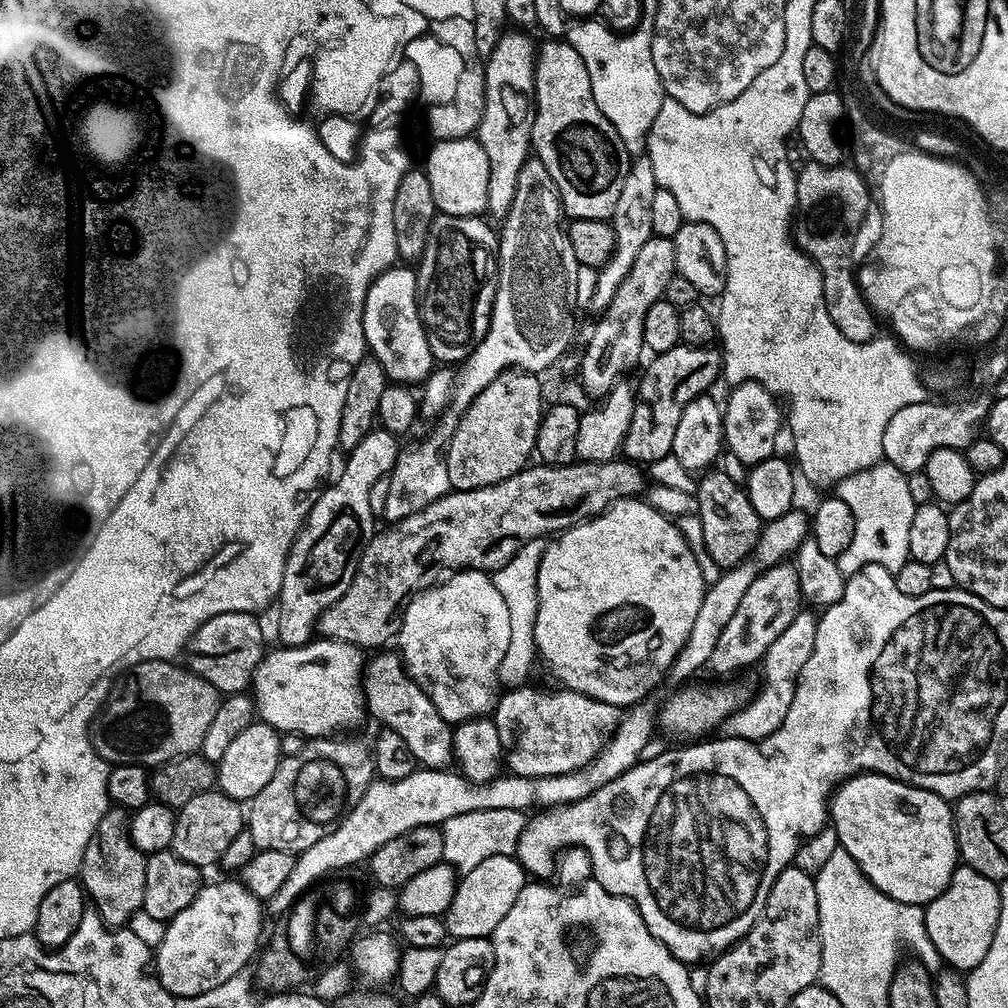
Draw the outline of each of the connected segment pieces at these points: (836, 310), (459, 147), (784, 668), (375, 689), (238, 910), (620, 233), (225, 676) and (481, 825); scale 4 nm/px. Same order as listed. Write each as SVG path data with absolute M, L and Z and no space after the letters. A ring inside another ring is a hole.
M805 163L805 168L799 169L796 178L796 211L794 213L794 243L801 252L805 252L816 263L816 269L822 278L822 290L826 302L826 314L830 314L830 322L838 326L838 330L850 342L865 344L867 340L877 335L876 322L878 316L868 305L868 300L861 292L857 273L852 272L852 232L860 228L864 220L864 211L868 208L870 188L864 185L864 180L859 171L852 166L837 166L827 168L821 164Z
M471 135L456 140L437 139L428 152L426 173L437 213L446 216L480 216L488 207L486 186L490 184L490 162L479 139Z
M810 610L800 611L790 626L771 643L762 661L762 669L766 672L764 684L748 704L743 703L724 720L720 727L724 736L759 742L784 724L794 700L797 680L813 653L814 638L817 637L817 615L808 611Z
M380 650L375 653L376 656L367 661L364 679L364 703L366 712L369 717L372 716L385 728L394 730L394 734L405 740L406 747L410 749L410 754L414 754L417 765L425 768L444 768L447 760L453 759L453 729L447 720L443 720L438 714L438 710L434 706L434 702L430 702L430 698L422 689L412 681L412 677L402 667L402 660L395 651Z
M239 879L220 880L217 884L205 883L200 893L190 902L190 906L186 906L186 910L182 910L165 923L162 940L154 949L156 979L174 997L206 994L208 990L213 990L249 967L248 962L252 955L254 958L261 947L260 931L264 928L264 916L266 917L266 912L262 901L250 894L250 890L246 890Z
M646 158L633 159L629 163L628 173L622 182L622 194L618 194L618 202L610 217L614 234L612 257L595 273L596 285L592 288L592 304L597 310L608 307L610 298L614 298L618 286L622 286L622 278L626 278L630 266L634 266L634 258L638 250L642 250L642 246L646 246L646 242L652 237L650 201L654 198L657 187L650 162Z
M227 612L211 616L198 630L190 641L193 656L186 660L187 667L197 672L210 686L214 686L221 694L240 694L249 687L252 681L252 675L260 665L260 659L263 658L266 645L264 645L264 632L260 629L260 624L256 621L257 617L250 612Z
M494 807L486 810L467 811L466 814L454 815L441 826L443 838L443 861L453 869L465 873L494 856L513 855L517 840L528 821L523 809Z

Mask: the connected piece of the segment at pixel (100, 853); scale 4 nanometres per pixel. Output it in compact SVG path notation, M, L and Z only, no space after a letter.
M109 807L90 838L78 869L78 879L84 887L85 897L102 922L110 928L127 925L133 914L144 907L146 856L128 839L128 822L125 809Z

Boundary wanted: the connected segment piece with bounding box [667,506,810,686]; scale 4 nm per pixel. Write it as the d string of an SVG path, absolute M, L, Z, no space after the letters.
M793 506L782 518L774 518L767 521L761 527L760 537L756 543L754 558L749 558L736 564L735 567L721 571L720 577L716 581L709 583L704 589L702 606L698 606L698 615L694 618L694 627L686 638L682 650L676 655L676 661L668 669L667 679L673 680L673 685L683 685L690 676L694 675L701 667L707 665L710 654L714 654L714 646L718 646L718 637L722 635L722 630L726 630L726 622L738 610L738 602L742 602L742 594L750 590L750 582L758 578L765 568L772 568L775 564L787 561L795 553L803 540L810 536L810 516L803 512L800 506Z

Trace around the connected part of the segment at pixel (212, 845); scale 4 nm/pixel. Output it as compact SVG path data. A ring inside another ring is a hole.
M209 790L198 794L198 798L190 798L190 802L186 802L176 812L176 825L170 850L178 858L204 870L207 869L207 864L215 865L219 862L226 846L230 846L234 834L243 831L245 826L246 812L241 801L230 798L222 791Z

